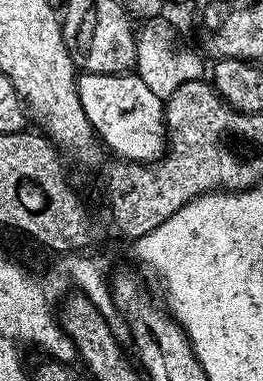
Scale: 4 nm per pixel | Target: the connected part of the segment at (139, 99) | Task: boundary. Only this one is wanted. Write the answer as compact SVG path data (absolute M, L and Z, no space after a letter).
M78 73L79 104L87 112L93 133L112 150L114 157L128 162L155 162L167 148L164 101L136 73L103 75Z

